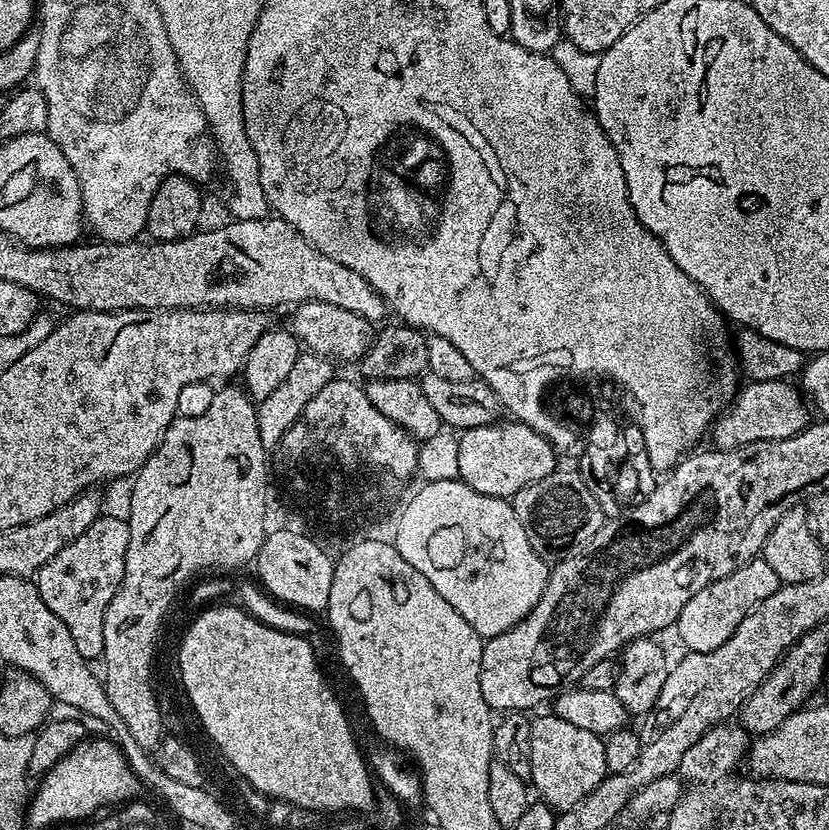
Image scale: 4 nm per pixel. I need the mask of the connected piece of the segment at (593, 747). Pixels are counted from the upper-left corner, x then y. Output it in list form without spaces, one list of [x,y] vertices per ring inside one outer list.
[[[554,714],[535,717],[530,730],[530,774],[530,784],[535,795],[537,792],[540,795],[537,797],[549,808],[573,808],[609,775],[603,739],[590,734],[590,730],[581,730]]]

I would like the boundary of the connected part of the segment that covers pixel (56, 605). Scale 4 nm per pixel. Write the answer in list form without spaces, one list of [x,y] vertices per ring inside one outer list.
[[[101,514],[87,530],[74,538],[74,542],[62,546],[62,550],[43,564],[34,577],[42,602],[66,622],[66,630],[70,630],[78,654],[82,654],[86,661],[96,662],[103,657],[106,606],[110,606],[110,598],[114,598],[124,577],[129,542],[127,519]]]

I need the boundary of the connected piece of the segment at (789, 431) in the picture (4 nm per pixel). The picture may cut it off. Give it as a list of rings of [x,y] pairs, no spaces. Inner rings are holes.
[[[754,380],[745,383],[735,400],[716,417],[710,429],[710,440],[720,450],[746,446],[750,442],[794,438],[803,428],[808,427],[810,404],[805,393],[788,380]]]

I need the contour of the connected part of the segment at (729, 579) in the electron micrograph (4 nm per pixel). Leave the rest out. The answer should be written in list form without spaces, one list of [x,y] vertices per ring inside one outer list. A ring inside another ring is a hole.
[[[762,558],[751,560],[743,564],[734,574],[726,574],[726,578],[718,578],[718,582],[710,582],[706,590],[698,590],[686,606],[682,606],[682,614],[677,618],[674,632],[680,635],[680,640],[685,644],[688,652],[709,652],[718,650],[734,630],[738,630],[738,622],[746,618],[746,614],[752,611],[770,594],[780,589],[780,579],[774,570]]]

